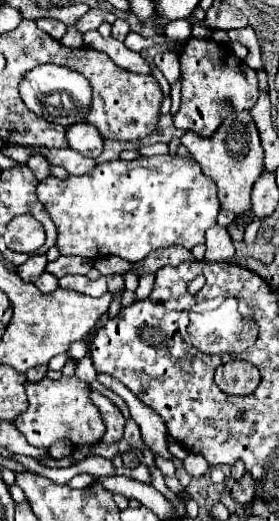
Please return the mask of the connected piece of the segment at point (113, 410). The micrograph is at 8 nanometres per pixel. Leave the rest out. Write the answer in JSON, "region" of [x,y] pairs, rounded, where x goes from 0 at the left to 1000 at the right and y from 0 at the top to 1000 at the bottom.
{"region":[[[330,752],[330,772],[358,783],[358,795],[380,814],[380,833],[366,845],[373,848],[423,848],[437,841],[437,825],[444,825],[444,798],[437,798],[430,783],[416,775],[401,775],[358,752]]]}

